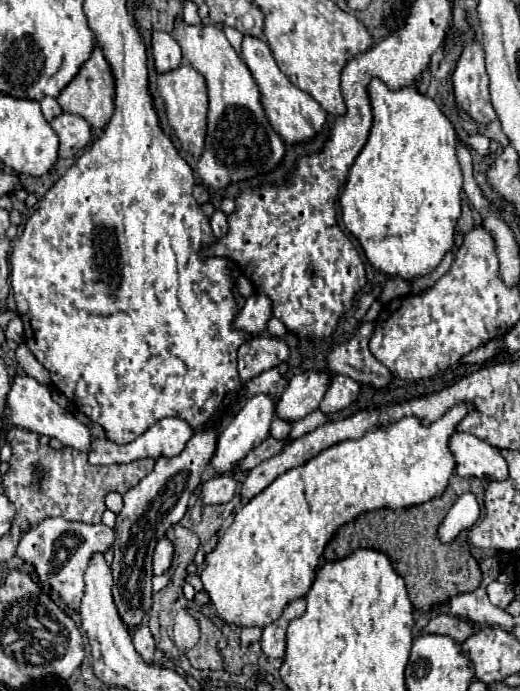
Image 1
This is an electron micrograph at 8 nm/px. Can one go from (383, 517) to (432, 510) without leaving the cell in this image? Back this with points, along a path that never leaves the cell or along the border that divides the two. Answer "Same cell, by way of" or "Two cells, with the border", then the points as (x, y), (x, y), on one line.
Same cell, by way of (409, 530)

